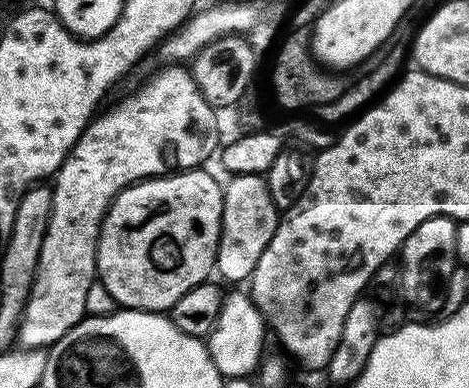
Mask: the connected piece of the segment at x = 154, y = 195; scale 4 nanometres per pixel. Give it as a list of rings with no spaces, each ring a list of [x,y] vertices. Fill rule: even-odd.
[[[202,168],[189,169],[164,175],[162,177],[149,177],[140,179],[128,189],[122,189],[107,208],[107,215],[103,218],[103,224],[99,227],[99,254],[95,256],[97,277],[101,284],[107,288],[109,295],[113,295],[116,306],[124,309],[143,309],[147,313],[163,313],[170,311],[173,303],[185,295],[185,291],[197,287],[212,276],[215,269],[215,256],[219,246],[219,232],[221,231],[221,219],[223,218],[223,185],[215,182],[209,174],[203,173]]]

